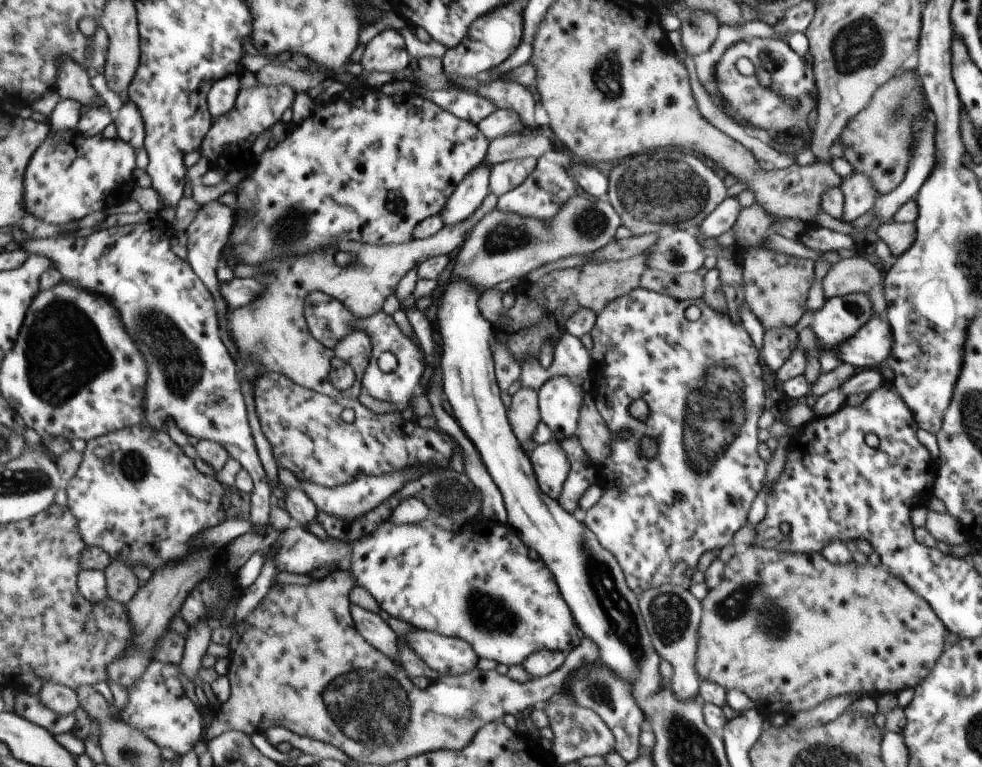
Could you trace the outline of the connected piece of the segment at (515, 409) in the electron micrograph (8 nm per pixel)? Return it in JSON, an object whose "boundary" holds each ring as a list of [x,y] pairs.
{"boundary":[[[525,387],[519,389],[507,399],[509,402],[508,417],[518,443],[523,444],[531,439],[540,414],[537,404],[537,391]]]}

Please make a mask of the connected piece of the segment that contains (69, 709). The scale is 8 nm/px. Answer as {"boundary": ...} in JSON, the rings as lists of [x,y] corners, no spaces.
{"boundary":[[[53,680],[42,685],[39,696],[50,709],[61,716],[71,714],[81,706],[80,697],[75,689]]]}

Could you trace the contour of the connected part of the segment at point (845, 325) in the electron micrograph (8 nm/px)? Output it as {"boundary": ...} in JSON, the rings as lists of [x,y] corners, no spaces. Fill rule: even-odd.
{"boundary":[[[847,293],[843,296],[829,297],[825,300],[821,308],[815,311],[806,309],[803,316],[793,326],[793,329],[796,333],[799,333],[807,327],[813,332],[818,344],[817,358],[821,372],[829,372],[841,363],[834,351],[844,341],[851,339],[871,318],[871,302],[867,300],[867,296],[861,293]]]}

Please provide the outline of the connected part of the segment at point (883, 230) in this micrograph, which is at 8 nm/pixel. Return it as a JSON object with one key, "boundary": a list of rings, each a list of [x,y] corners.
{"boundary":[[[881,223],[874,232],[872,239],[882,240],[889,249],[892,257],[903,255],[912,246],[916,238],[916,225],[914,223]]]}

